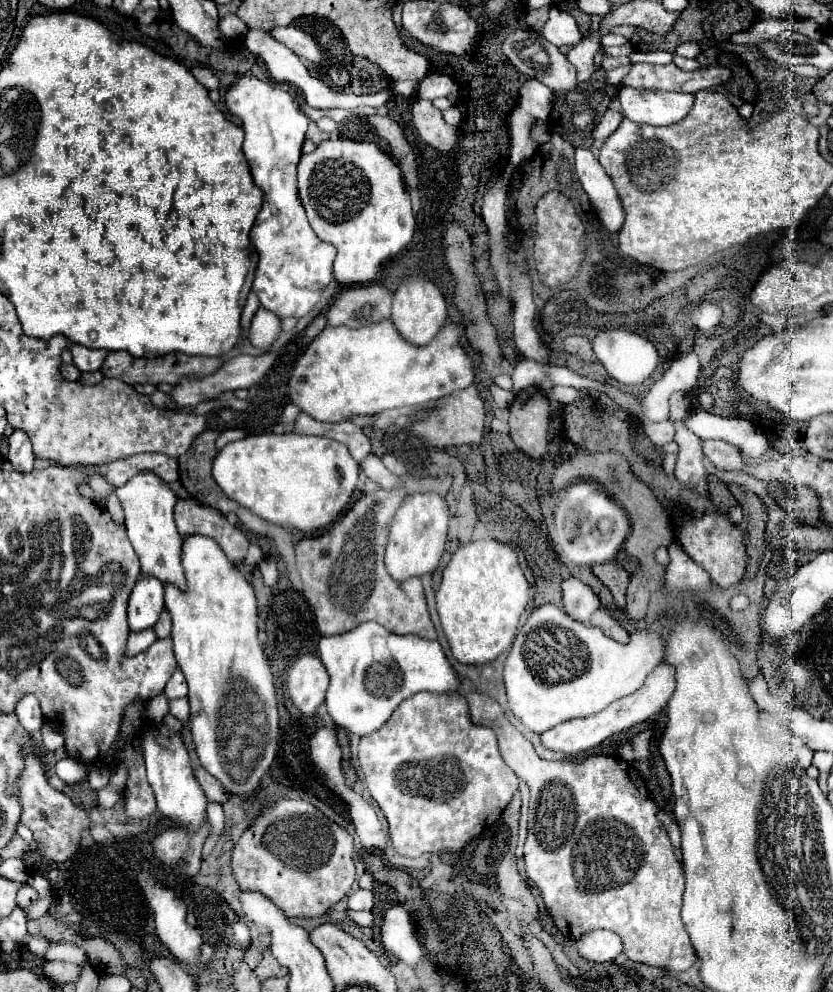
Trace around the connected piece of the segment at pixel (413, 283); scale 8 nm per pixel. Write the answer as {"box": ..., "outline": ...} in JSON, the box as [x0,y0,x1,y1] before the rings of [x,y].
{"box":[392,274,448,346],"outline":[[[414,274],[408,280],[404,280],[394,294],[392,322],[406,342],[414,346],[426,346],[438,336],[438,332],[448,322],[448,304],[432,280],[424,280]]]}

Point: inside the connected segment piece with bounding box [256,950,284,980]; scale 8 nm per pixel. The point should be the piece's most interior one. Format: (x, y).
(268, 966)

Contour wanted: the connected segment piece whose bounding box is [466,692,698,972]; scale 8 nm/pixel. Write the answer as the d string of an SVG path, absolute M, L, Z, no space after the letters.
M470 692L466 694L466 700L468 700L468 706L470 706L470 714L472 714L472 722L474 724L482 724L482 726L488 726L494 730L496 738L498 738L498 746L500 746L500 754L502 758L508 762L508 766L522 778L526 780L526 784L530 786L530 816L528 816L528 838L526 838L526 844L524 844L524 864L526 864L526 876L528 880L532 880L540 892L542 892L542 898L544 898L544 904L548 908L548 914L550 918L554 920L554 924L560 928L560 932L564 936L570 936L570 938L580 938L582 934L588 934L590 930L612 930L616 932L622 942L624 942L624 954L634 960L634 962L640 962L640 964L650 964L650 966L660 966L660 968L666 968L666 970L672 970L672 972L684 972L688 970L696 960L696 950L690 942L690 936L686 934L686 928L680 920L680 908L682 908L682 894L684 894L684 870L680 866L680 862L676 860L674 856L674 846L670 844L668 840L668 834L664 830L664 826L660 824L660 820L656 818L656 802L648 796L648 790L646 790L646 784L644 780L640 778L640 774L635 767L616 756L604 756L604 754L598 754L598 756L590 756L582 762L548 762L548 760L540 760L532 748L532 744L522 736L522 732L516 730L516 726L512 726L506 716L504 716L504 710L500 708L500 704L492 698L488 698L486 694L478 694L478 692Z

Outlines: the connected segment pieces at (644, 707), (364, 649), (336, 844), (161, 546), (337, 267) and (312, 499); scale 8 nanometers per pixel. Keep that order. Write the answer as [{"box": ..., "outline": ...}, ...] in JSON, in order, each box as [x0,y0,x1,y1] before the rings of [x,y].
[{"box":[540,664,676,756],"outline":[[[660,664],[660,666],[656,666],[650,672],[650,676],[646,678],[646,682],[634,694],[616,700],[614,704],[610,704],[606,710],[602,710],[596,716],[576,718],[576,720],[558,724],[556,728],[540,734],[540,740],[542,740],[544,748],[554,750],[554,752],[562,752],[562,754],[568,754],[568,756],[584,752],[584,750],[590,750],[590,748],[598,746],[600,742],[604,742],[606,738],[610,738],[610,736],[614,736],[614,734],[618,734],[622,730],[628,730],[634,724],[640,724],[640,722],[648,720],[650,716],[654,716],[656,712],[660,712],[668,704],[668,700],[670,700],[670,696],[674,692],[674,684],[676,684],[676,680],[674,680],[674,668],[668,666],[668,664]]]},{"box":[318,622,458,736],"outline":[[[366,622],[350,632],[322,638],[318,654],[330,676],[326,710],[336,726],[356,736],[368,736],[378,730],[402,700],[420,690],[436,694],[458,690],[458,674],[446,660],[438,640],[422,640],[414,634],[396,636],[376,622]]]},{"box":[230,798,356,918],"outline":[[[280,798],[270,808],[266,808],[256,818],[256,822],[240,836],[238,844],[232,850],[230,868],[240,890],[263,894],[276,892],[272,896],[273,901],[288,918],[316,918],[330,910],[342,896],[346,896],[354,882],[356,868],[352,856],[352,842],[352,836],[336,822],[330,822],[316,806],[310,806],[302,800]]]},{"box":[116,472,186,590],"outline":[[[140,472],[124,486],[116,488],[116,496],[122,502],[126,514],[128,538],[140,558],[142,574],[154,576],[164,584],[176,584],[180,590],[186,590],[186,576],[182,570],[182,542],[174,524],[174,504],[176,494],[152,472]]]},{"box":[298,140,416,284],"outline":[[[324,140],[310,154],[304,154],[298,164],[298,194],[302,206],[308,214],[310,226],[316,236],[332,244],[336,252],[334,260],[334,278],[340,284],[366,284],[374,278],[380,266],[396,256],[412,240],[416,230],[416,220],[410,206],[410,196],[406,192],[402,172],[394,160],[390,160],[376,144],[372,142],[354,142],[354,140]]]},{"box":[212,434,360,532],"outline":[[[258,434],[226,444],[212,462],[212,478],[222,492],[270,524],[290,524],[302,532],[330,526],[350,502],[360,464],[336,440],[304,434]]]}]

